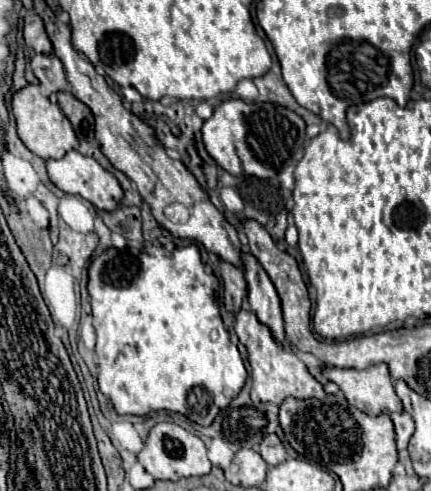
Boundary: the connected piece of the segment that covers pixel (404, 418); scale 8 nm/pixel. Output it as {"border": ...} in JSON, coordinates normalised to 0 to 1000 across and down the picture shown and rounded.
{"border":[[[905,837],[900,841],[919,870],[919,906],[923,914],[942,914],[951,886],[961,882],[961,857],[942,837]]]}

